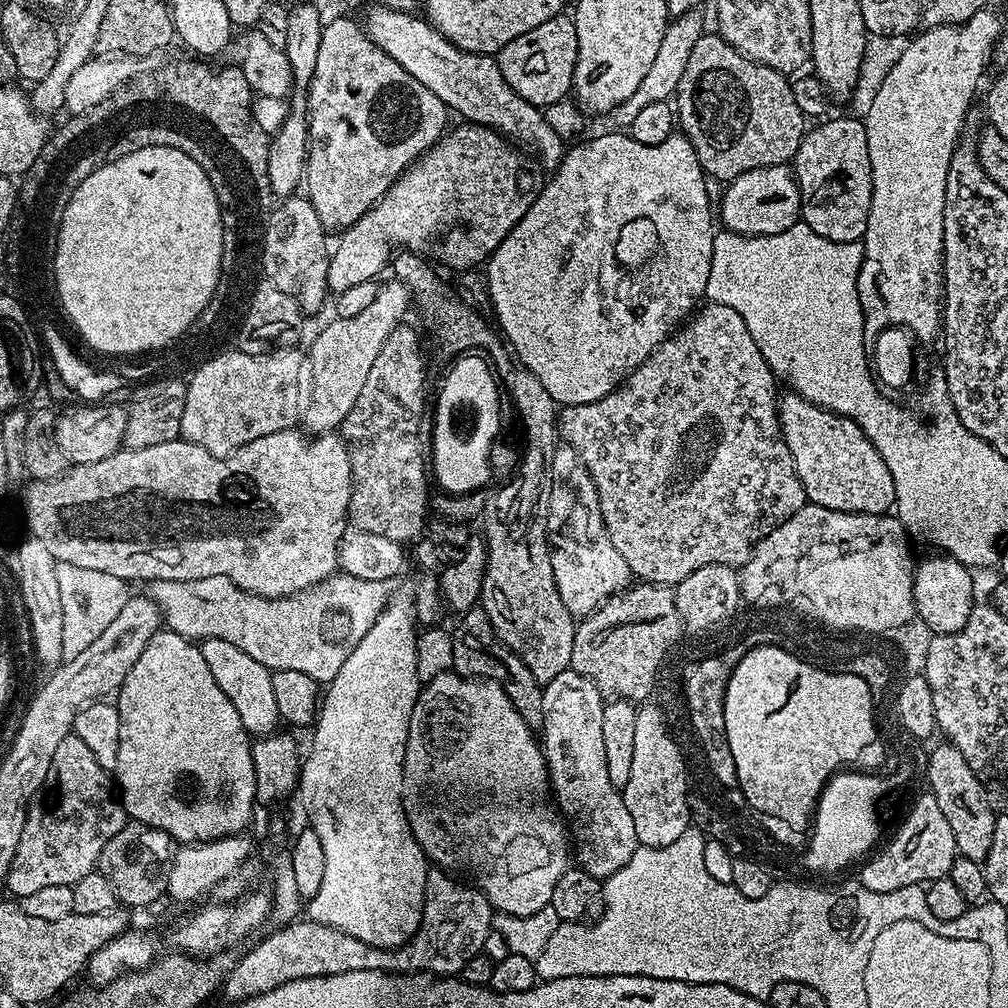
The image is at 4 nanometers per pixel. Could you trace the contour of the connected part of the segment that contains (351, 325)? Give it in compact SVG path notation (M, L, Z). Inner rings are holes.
M392 278L389 284L380 284L378 294L366 310L354 314L354 318L332 318L332 321L312 340L312 349L306 352L306 364L312 368L312 397L307 397L302 408L302 424L309 433L328 434L339 429L346 414L354 410L362 386L366 386L366 377L378 350L390 338L390 334L405 319L408 312L410 293L408 285L401 284L399 279Z

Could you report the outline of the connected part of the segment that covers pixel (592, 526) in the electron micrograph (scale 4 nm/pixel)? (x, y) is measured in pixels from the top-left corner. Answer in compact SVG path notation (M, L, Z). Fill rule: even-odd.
M559 445L551 462L550 504L547 507L548 546L551 554L551 570L554 571L555 586L559 598L574 618L589 615L598 605L603 604L610 596L623 592L632 582L629 564L622 554L615 549L610 541L609 531L605 528L602 518L601 500L598 498L597 487L590 478L579 454L572 447Z

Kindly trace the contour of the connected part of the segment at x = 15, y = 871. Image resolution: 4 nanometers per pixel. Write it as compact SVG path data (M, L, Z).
M74 734L62 738L58 750L54 750L54 762L50 762L50 774L46 774L44 787L28 808L26 826L22 826L22 838L18 838L18 850L8 871L7 891L12 891L13 897L21 898L35 894L46 886L76 884L78 878L86 878L86 874L97 871L102 846L106 846L106 842L110 842L110 838L114 838L125 823L124 805L114 787L113 777L98 766L98 758L94 758L86 742Z

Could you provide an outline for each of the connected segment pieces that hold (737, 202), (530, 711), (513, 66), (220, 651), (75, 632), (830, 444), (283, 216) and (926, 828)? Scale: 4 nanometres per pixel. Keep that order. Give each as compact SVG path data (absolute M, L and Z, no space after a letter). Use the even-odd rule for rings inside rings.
M788 164L750 170L727 181L724 197L718 200L718 220L729 232L743 236L769 236L790 230L800 220L800 186Z
M483 607L471 608L459 617L456 628L451 629L452 641L454 642L454 658L452 659L451 671L459 676L470 676L481 680L492 680L502 690L506 690L506 698L514 702L518 714L528 723L533 730L542 729L542 694L543 687L530 674L530 666L518 658L518 654L498 638L498 634L492 629L490 618L486 615Z
M561 14L542 22L542 26L534 26L534 30L526 30L526 34L518 34L514 42L507 44L498 53L498 61L503 77L515 94L520 95L538 109L548 109L554 102L565 99L572 92L574 66L578 62L578 30L575 19L571 15Z
M222 638L199 641L198 647L202 658L206 658L206 670L214 674L214 682L218 682L222 694L226 694L234 710L238 710L238 718L242 718L242 726L247 730L249 737L270 736L277 731L281 718L274 699L272 672L266 666L262 666L262 662L250 658L250 654L238 650L238 646L222 642Z
M59 562L58 583L62 594L63 611L63 645L64 660L78 658L115 616L121 612L126 599L126 582L122 578L114 578L114 574L102 574L102 570L86 570L83 566L70 566L70 562Z
M785 392L778 400L780 429L796 463L807 503L839 512L891 513L896 502L894 478L870 438L850 418L814 406L797 392Z
M293 194L281 199L271 209L264 226L264 240L267 243L267 266L271 281L279 284L300 300L300 310L305 314L316 312L330 296L328 290L328 258L330 236L325 232L314 206L303 195Z
M924 794L913 802L896 837L861 870L858 884L859 887L874 890L878 894L915 888L925 882L945 879L957 855L954 834L950 831L950 825L946 823L938 802L934 802L931 794Z

